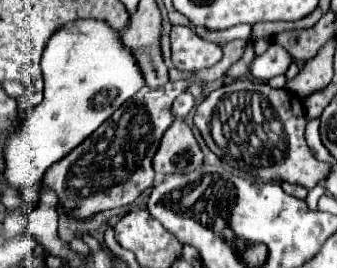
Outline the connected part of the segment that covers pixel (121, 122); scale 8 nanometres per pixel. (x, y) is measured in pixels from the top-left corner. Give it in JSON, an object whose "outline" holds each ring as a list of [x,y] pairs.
{"outline":[[[232,40],[224,46],[224,60],[212,68],[196,72],[190,80],[168,82],[162,88],[142,86],[130,100],[126,100],[82,146],[74,148],[62,162],[56,162],[44,176],[42,188],[50,188],[58,196],[58,204],[74,222],[88,222],[104,210],[132,204],[146,188],[154,184],[152,158],[160,146],[164,132],[172,126],[172,102],[192,84],[206,84],[220,80],[226,70],[244,54],[246,40]]]}

